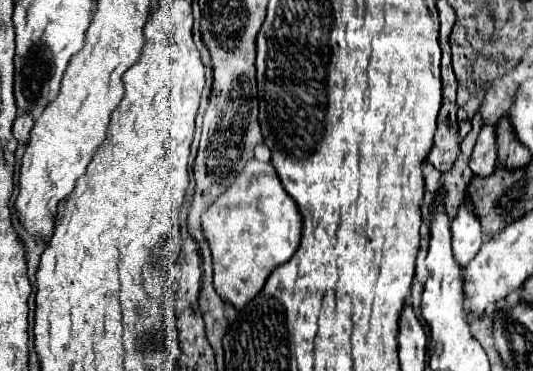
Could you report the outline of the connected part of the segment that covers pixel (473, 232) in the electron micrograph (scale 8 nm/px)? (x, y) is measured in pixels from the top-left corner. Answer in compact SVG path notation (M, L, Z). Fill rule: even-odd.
M465 201L455 217L455 221L451 223L451 235L453 235L453 255L457 265L461 265L461 269L467 267L467 263L477 255L481 243L483 243L483 235L479 229L479 219L471 213L471 203Z

